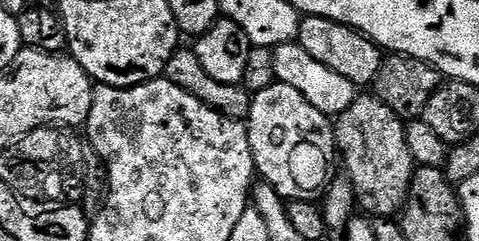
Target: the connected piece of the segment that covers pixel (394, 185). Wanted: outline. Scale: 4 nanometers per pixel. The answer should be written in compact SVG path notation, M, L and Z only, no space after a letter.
M360 95L345 113L335 118L334 128L342 169L360 192L360 205L365 209L361 210L376 219L395 218L408 202L412 176L418 168L410 153L404 118L390 111L379 97Z

